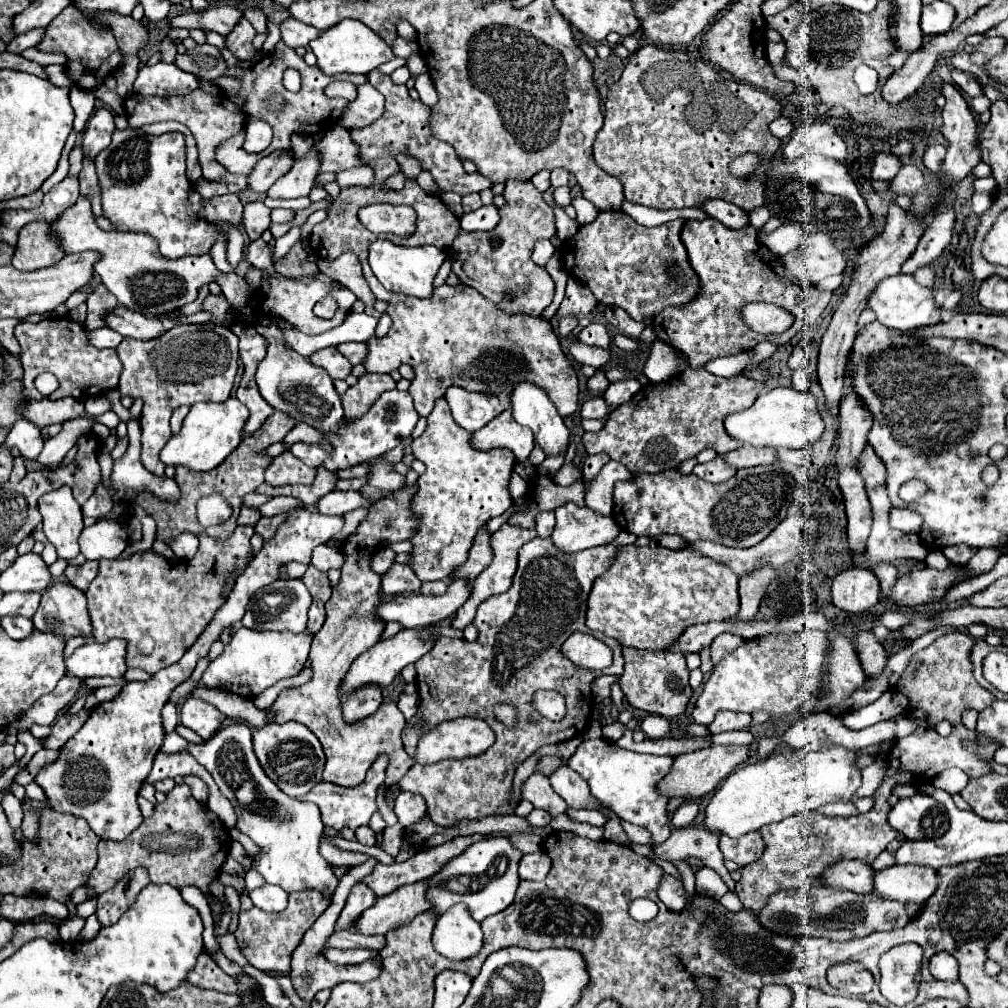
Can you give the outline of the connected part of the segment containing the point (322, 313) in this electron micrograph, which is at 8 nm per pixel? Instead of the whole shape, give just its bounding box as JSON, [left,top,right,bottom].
[314,299,337,319]

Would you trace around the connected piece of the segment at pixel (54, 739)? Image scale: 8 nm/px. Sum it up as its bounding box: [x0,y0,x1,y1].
[42,695,98,749]

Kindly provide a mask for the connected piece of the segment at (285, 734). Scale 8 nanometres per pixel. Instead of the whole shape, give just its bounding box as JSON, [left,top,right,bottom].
[252,721,326,797]

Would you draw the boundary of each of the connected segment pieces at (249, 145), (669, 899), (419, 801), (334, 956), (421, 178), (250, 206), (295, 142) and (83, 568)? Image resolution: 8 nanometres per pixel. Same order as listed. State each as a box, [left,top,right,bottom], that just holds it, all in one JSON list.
[[244,119,272,153],[658,873,688,911],[394,793,428,827],[324,949,378,965],[416,170,440,195],[244,201,270,241],[291,134,314,159],[64,561,98,591]]

